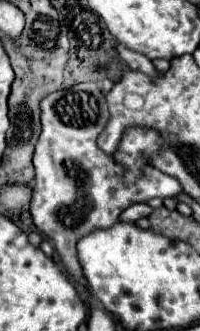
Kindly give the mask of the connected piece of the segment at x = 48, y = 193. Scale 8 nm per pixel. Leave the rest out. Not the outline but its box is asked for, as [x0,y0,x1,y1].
[31,83,181,285]

